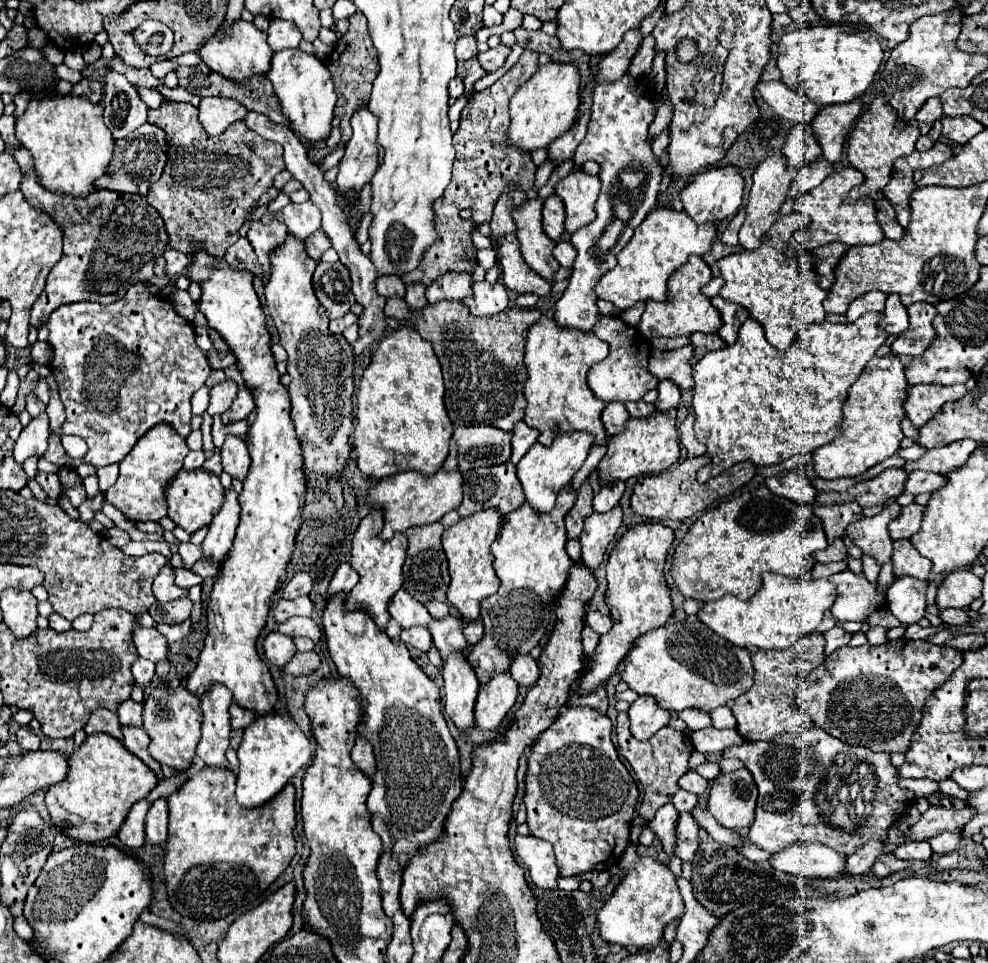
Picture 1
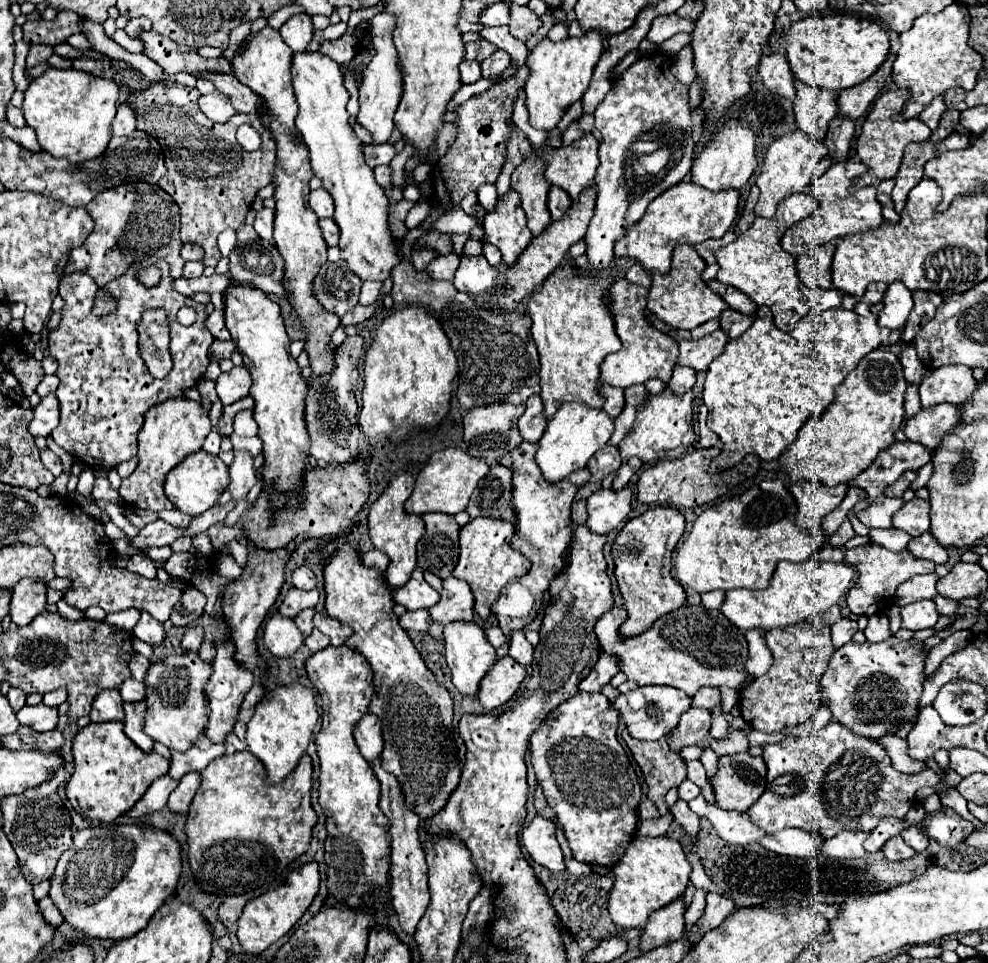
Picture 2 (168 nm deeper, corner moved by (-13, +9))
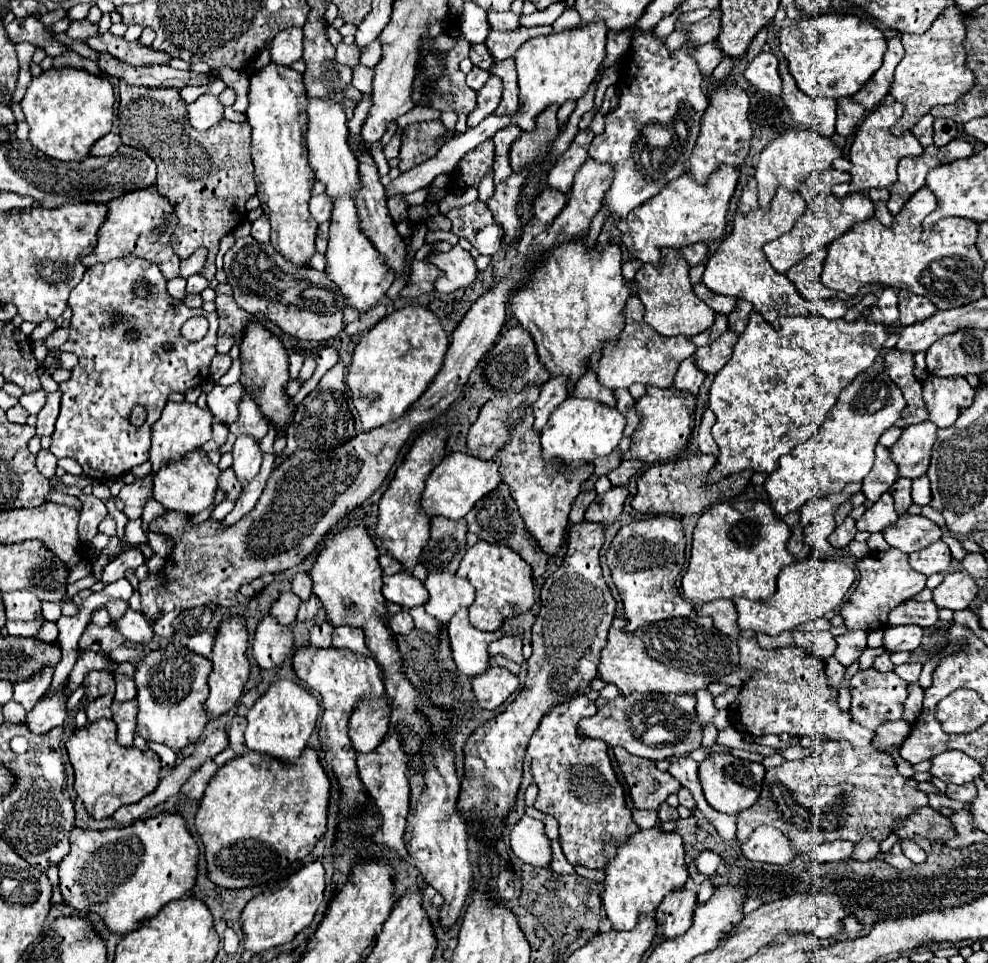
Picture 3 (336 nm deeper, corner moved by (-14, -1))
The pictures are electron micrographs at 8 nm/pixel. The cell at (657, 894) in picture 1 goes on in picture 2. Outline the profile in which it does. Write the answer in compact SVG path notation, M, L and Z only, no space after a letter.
M637 834L627 846L625 856L613 866L613 874L615 874L615 884L609 894L607 910L617 926L629 930L645 926L651 912L683 896L691 874L691 864L687 862L685 852L677 840L667 836L647 838Z

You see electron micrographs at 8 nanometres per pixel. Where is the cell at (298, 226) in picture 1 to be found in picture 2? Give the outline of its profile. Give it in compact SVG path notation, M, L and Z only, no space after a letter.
M325 188L311 190L311 194L309 194L309 204L311 204L313 212L315 212L319 218L331 218L331 216L333 216L333 200L331 200L331 194L329 194Z

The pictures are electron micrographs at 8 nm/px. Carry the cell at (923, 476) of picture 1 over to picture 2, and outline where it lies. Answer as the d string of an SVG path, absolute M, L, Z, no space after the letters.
M925 464L923 468L919 468L919 470L917 470L917 478L911 482L911 490L923 488L923 486L927 484L927 480L931 478L931 474L933 474L933 466L931 466L931 464Z

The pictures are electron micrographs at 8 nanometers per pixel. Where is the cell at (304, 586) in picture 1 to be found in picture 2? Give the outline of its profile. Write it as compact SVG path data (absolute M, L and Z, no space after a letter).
M297 568L293 572L293 586L297 588L303 588L303 590L311 590L315 588L315 574L309 570L309 568Z

